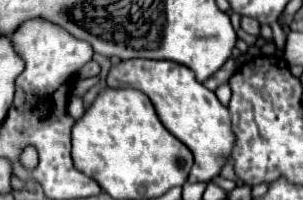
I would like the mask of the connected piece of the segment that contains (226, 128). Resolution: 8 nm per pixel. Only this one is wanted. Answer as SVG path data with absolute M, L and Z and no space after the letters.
M123 60L111 68L107 84L111 88L137 88L151 98L163 126L169 128L171 134L179 138L195 156L189 182L211 182L221 174L235 146L231 116L217 100L215 92L199 84L187 66L171 60Z

